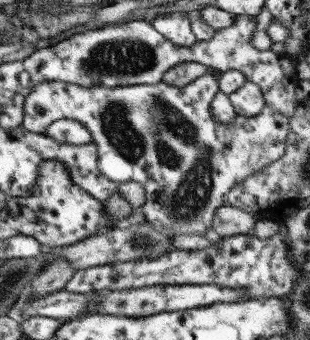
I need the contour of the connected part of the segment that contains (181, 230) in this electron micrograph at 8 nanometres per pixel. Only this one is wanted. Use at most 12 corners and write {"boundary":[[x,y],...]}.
{"boundary":[[217,80],[34,85],[21,126],[82,123],[146,222],[207,236],[285,148],[267,105],[211,118]]}

